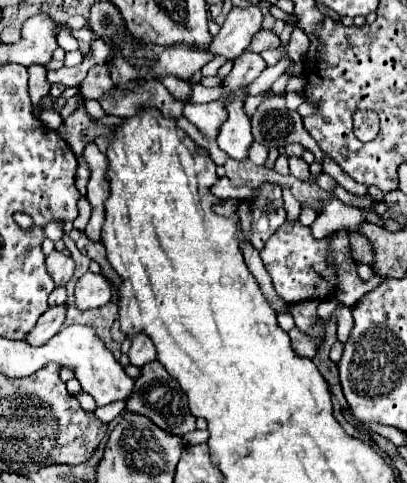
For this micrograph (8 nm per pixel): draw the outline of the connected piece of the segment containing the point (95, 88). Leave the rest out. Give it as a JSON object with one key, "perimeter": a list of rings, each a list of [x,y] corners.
{"perimeter":[[[94,66],[88,70],[88,76],[84,78],[84,82],[80,84],[80,94],[84,98],[100,98],[102,94],[106,94],[112,88],[112,80],[110,80],[110,72],[106,66]]]}

